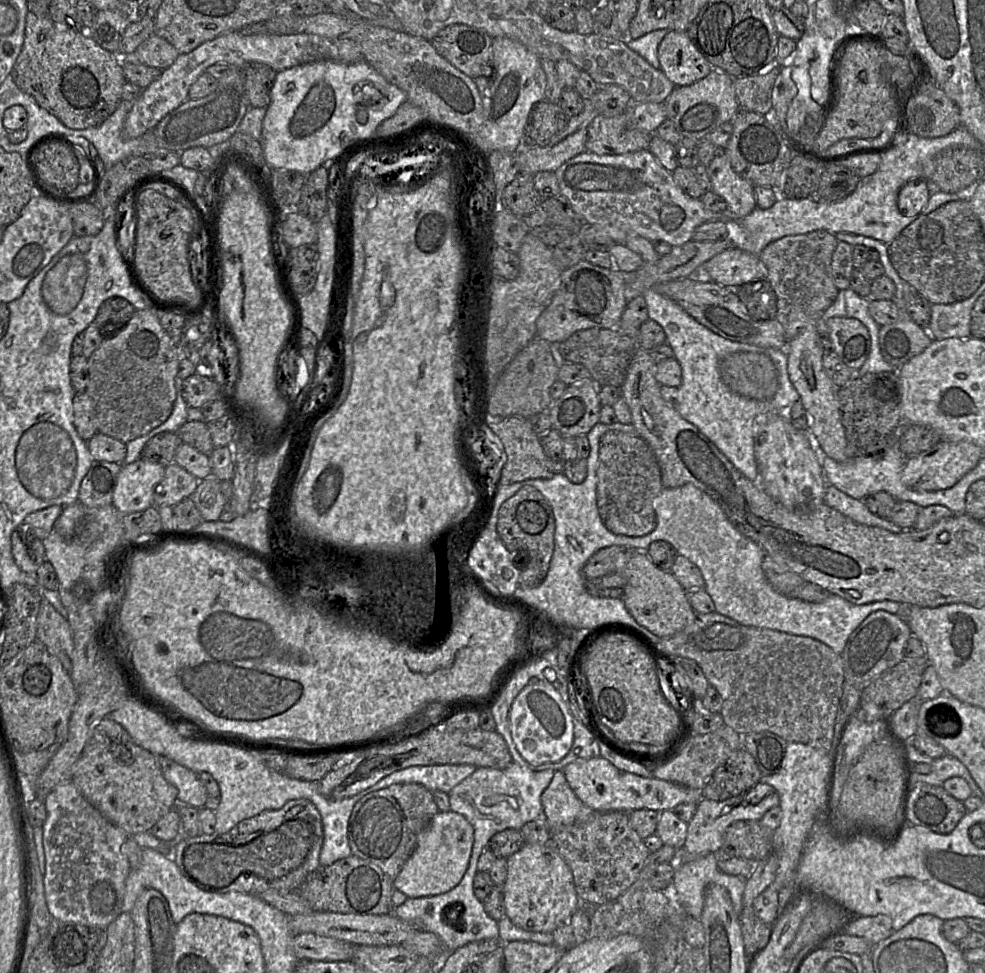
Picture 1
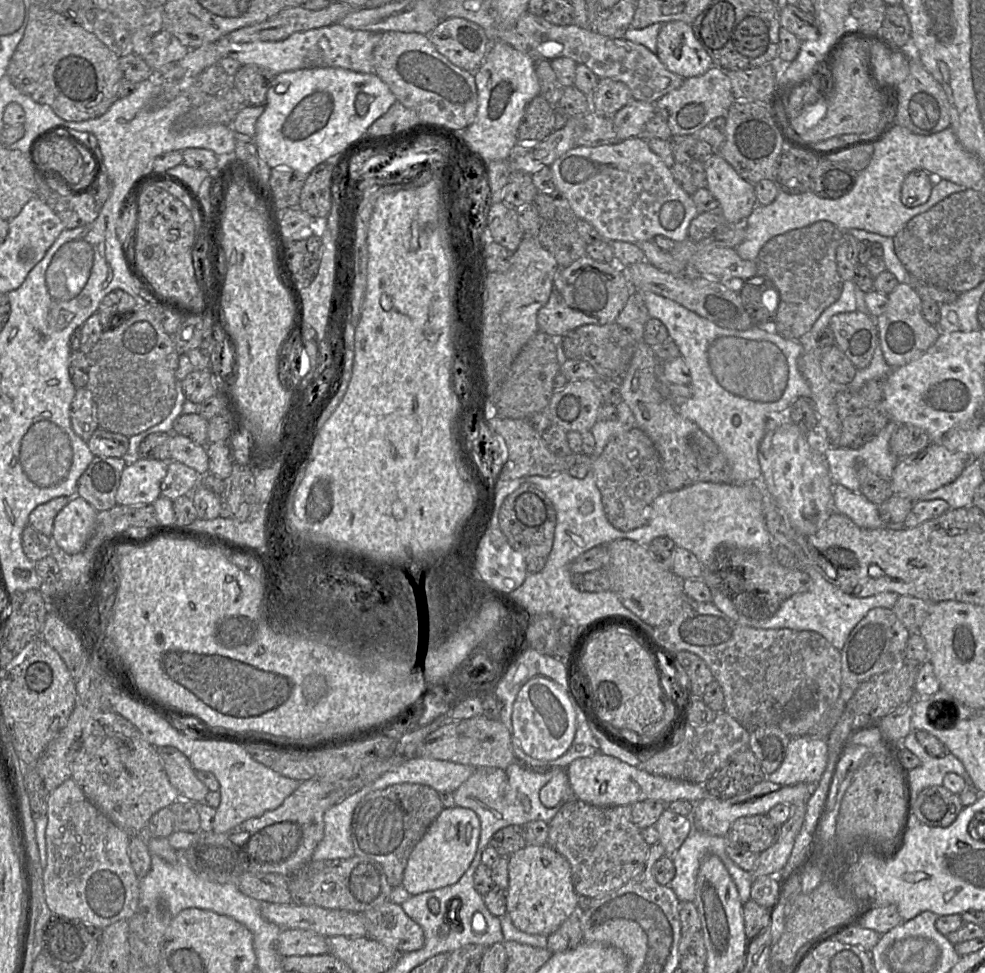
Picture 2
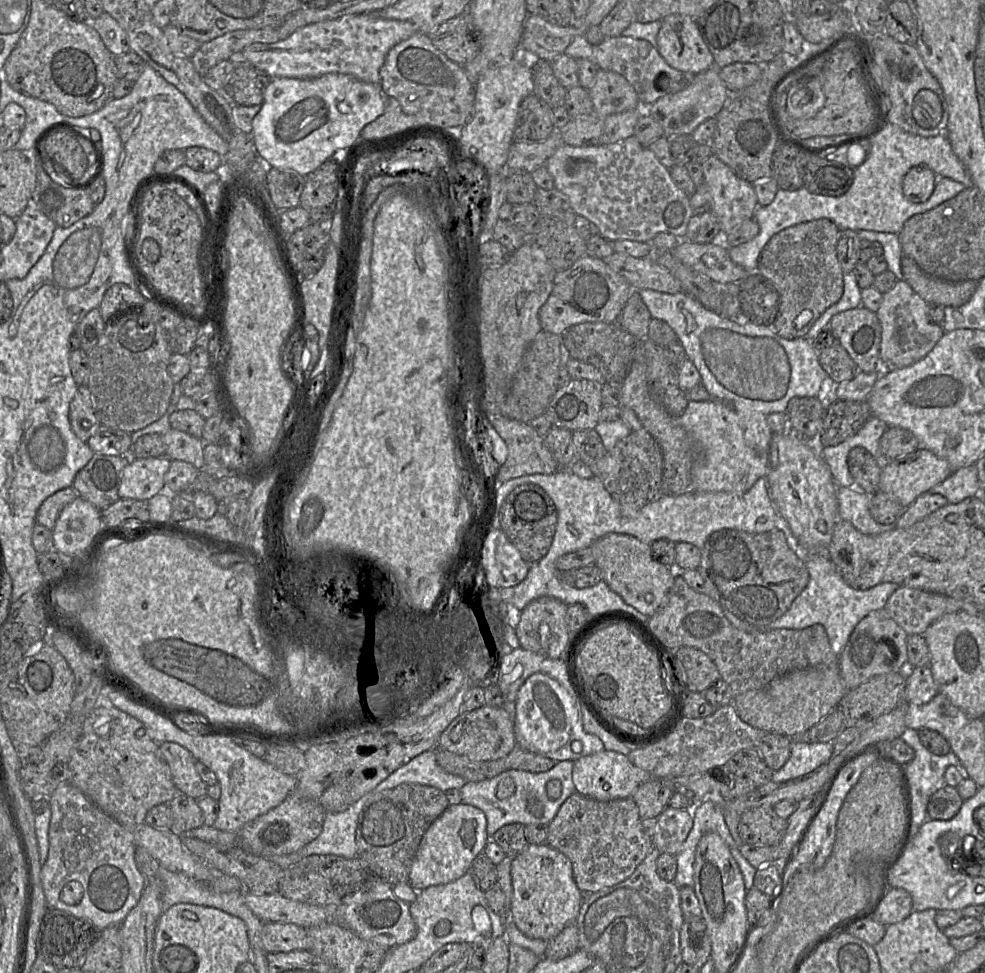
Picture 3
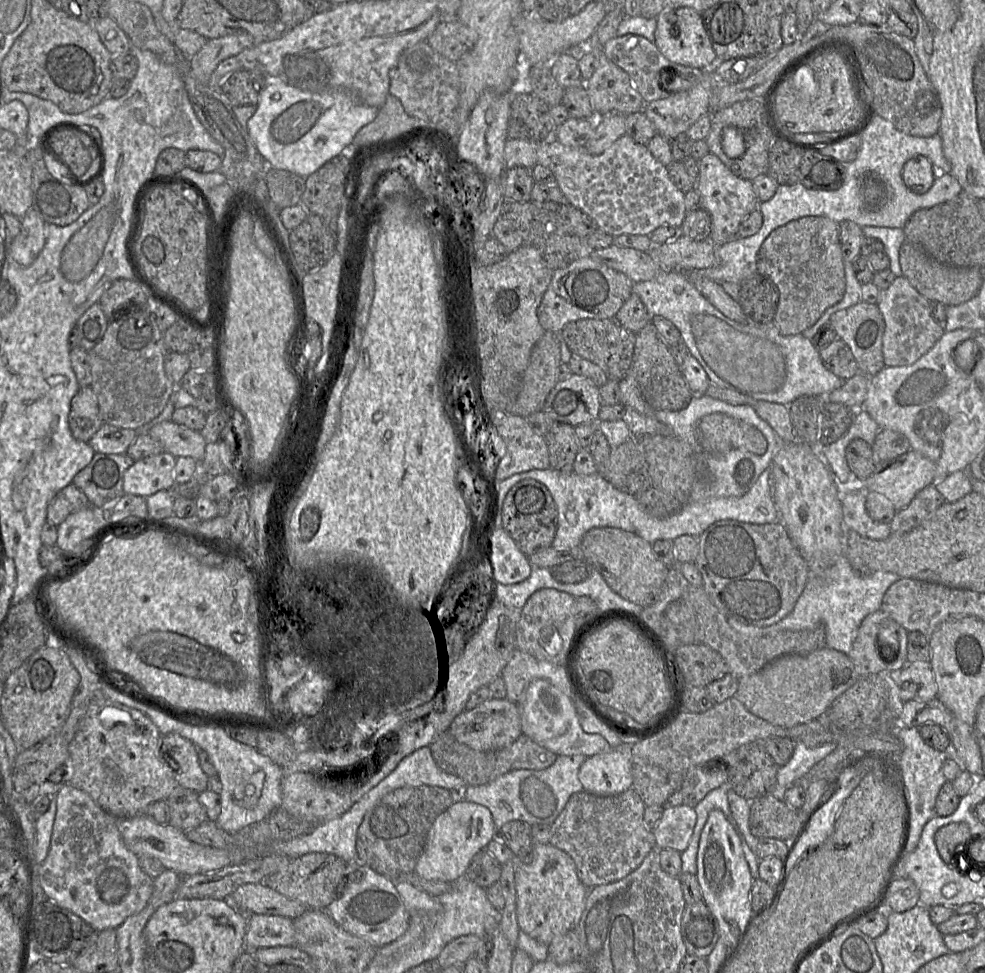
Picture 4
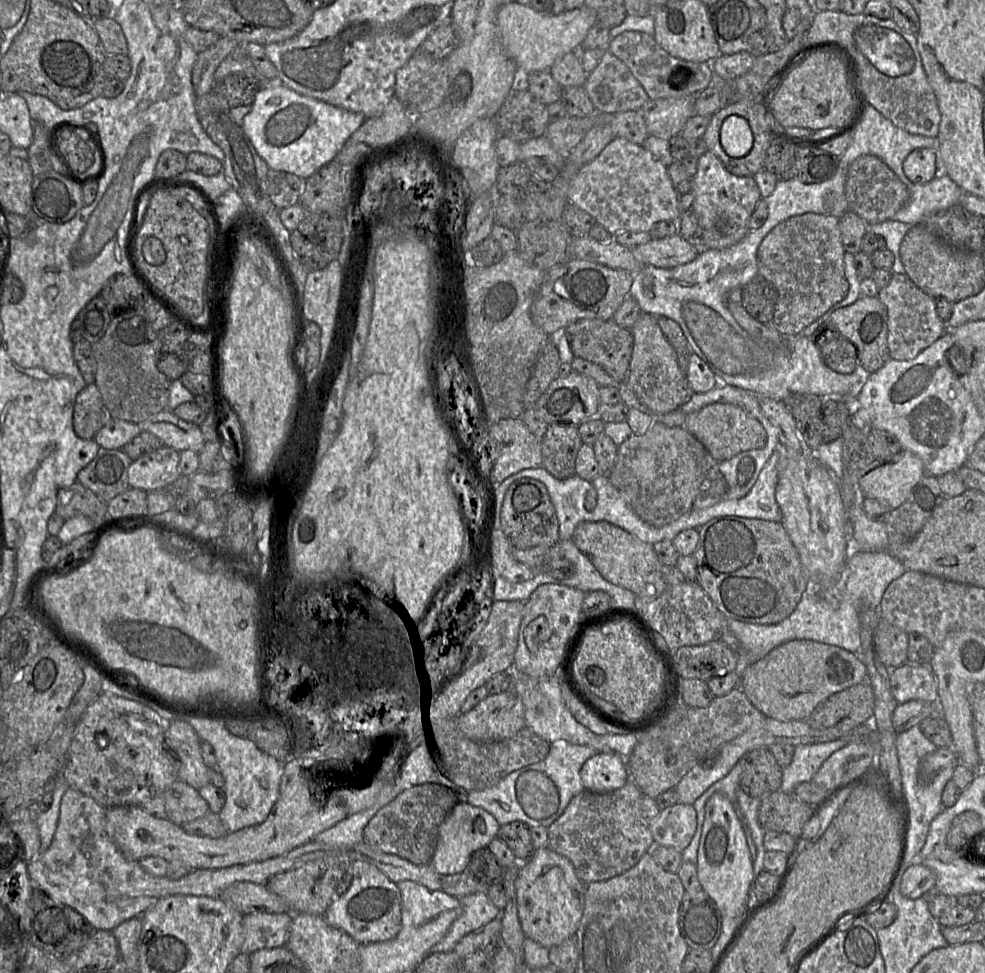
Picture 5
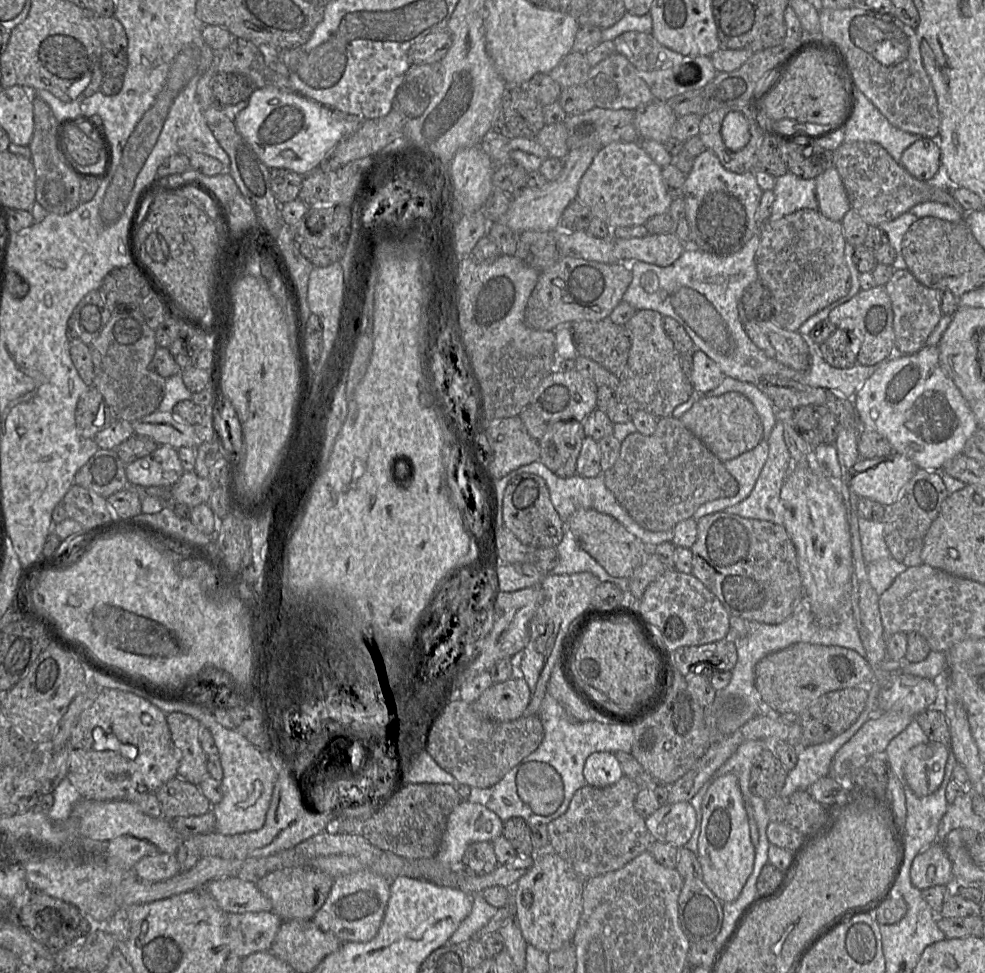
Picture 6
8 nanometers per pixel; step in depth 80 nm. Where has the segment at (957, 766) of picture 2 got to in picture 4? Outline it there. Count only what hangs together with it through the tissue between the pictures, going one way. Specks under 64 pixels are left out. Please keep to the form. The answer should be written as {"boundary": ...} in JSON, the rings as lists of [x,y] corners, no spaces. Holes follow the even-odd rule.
{"boundary":[[[895,721],[892,732],[902,744],[902,752],[897,762],[901,773],[901,784],[908,796],[910,806],[910,831],[906,846],[906,853],[910,853],[916,849],[924,826],[935,815],[937,795],[947,782],[942,772],[942,765],[953,754],[951,748],[949,752],[940,752],[927,745],[920,736],[918,728],[901,727]]]}

